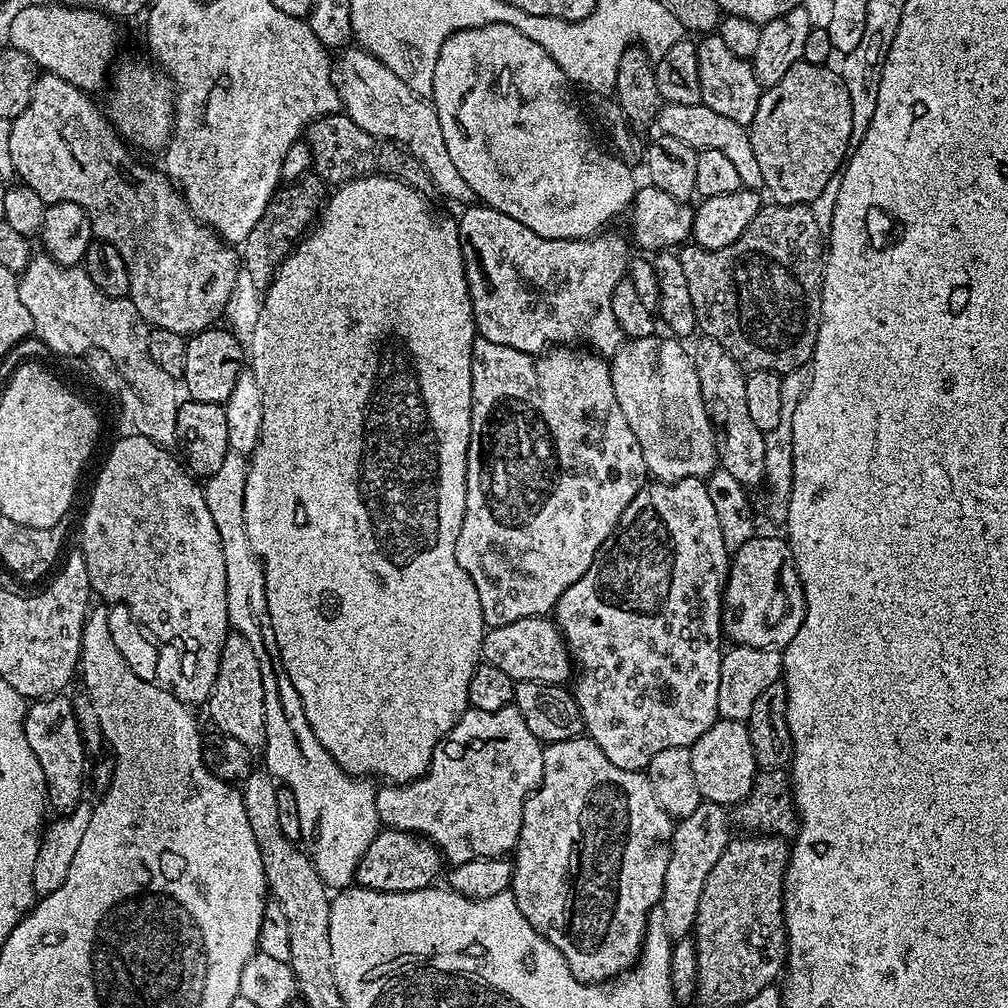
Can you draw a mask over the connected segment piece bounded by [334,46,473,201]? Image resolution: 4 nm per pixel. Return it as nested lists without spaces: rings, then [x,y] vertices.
[[[348,46],[339,56],[334,64],[334,76],[340,89],[340,103],[347,116],[362,126],[366,134],[379,136],[381,140],[387,140],[418,158],[418,162],[426,166],[426,174],[434,178],[434,186],[441,197],[471,201],[470,186],[466,186],[466,178],[458,174],[458,166],[454,166],[450,150],[446,150],[446,138],[442,138],[442,126],[431,103],[425,97],[412,93],[393,70],[364,48]]]

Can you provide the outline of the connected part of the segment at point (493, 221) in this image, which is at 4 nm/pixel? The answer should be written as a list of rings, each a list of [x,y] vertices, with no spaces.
[[[487,206],[475,207],[466,209],[461,216],[458,216],[458,223],[460,226],[460,245],[464,251],[464,269],[468,279],[470,300],[474,306],[477,333],[483,339],[490,342],[498,342],[498,346],[510,346],[514,350],[522,350],[533,354],[543,353],[553,346],[571,345],[573,342],[576,342],[572,340],[578,339],[579,336],[584,336],[585,342],[588,343],[585,345],[591,351],[605,358],[610,358],[615,354],[620,349],[620,345],[625,343],[626,337],[623,330],[618,326],[618,322],[614,322],[614,310],[612,309],[610,298],[614,298],[614,286],[618,286],[618,282],[625,279],[630,263],[630,255],[628,256],[629,241],[625,237],[624,241],[618,233],[608,232],[609,230],[601,231],[595,236],[589,236],[582,240],[551,240],[550,238],[542,238],[538,234],[534,234],[534,230],[522,226],[522,222],[518,222],[518,218],[510,218],[510,214],[502,214],[498,210]]]

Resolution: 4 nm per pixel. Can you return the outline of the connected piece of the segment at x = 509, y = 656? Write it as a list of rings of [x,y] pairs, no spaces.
[[[548,616],[518,618],[506,626],[488,628],[480,647],[483,659],[498,666],[514,681],[542,682],[543,684],[567,685],[574,676],[574,661],[564,635],[556,627],[555,619]]]

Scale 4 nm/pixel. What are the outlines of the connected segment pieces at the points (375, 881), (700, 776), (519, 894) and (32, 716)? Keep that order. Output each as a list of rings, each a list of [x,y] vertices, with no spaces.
[[[382,830],[374,842],[366,846],[366,854],[362,854],[356,867],[355,883],[361,888],[379,892],[413,892],[429,887],[435,881],[432,879],[439,874],[440,867],[446,864],[439,848],[425,836],[417,836],[414,832],[399,833],[393,844],[391,835],[391,831]]]
[[[717,718],[714,726],[710,726],[702,738],[693,742],[690,767],[694,769],[694,782],[698,785],[701,801],[721,806],[741,804],[746,794],[750,794],[758,771],[747,723],[743,720]]]
[[[581,734],[553,744],[545,743],[542,754],[542,778],[540,787],[529,796],[524,804],[522,814],[522,830],[514,849],[514,863],[512,865],[512,897],[518,902],[518,910],[526,914],[526,922],[538,930],[550,943],[560,951],[562,958],[566,958],[568,969],[571,970],[578,980],[586,984],[608,982],[613,978],[629,971],[640,959],[644,951],[644,934],[648,931],[648,921],[653,915],[654,909],[660,903],[660,895],[664,889],[666,878],[666,866],[672,849],[672,830],[674,827],[673,817],[667,816],[658,806],[658,798],[654,798],[654,790],[650,790],[650,782],[644,772],[631,772],[622,770],[622,766],[614,766],[594,741],[589,740],[587,735]]]
[[[57,694],[54,696],[45,696],[42,700],[33,700],[27,705],[24,714],[24,733],[26,742],[30,742],[30,750],[38,758],[42,766],[42,774],[46,785],[46,800],[49,805],[52,804],[57,809],[57,813],[63,814],[75,808],[81,803],[84,790],[86,791],[86,760],[84,762],[84,751],[86,745],[82,739],[80,731],[80,721],[78,719],[77,709],[72,709],[72,704],[67,700],[67,695]]]

